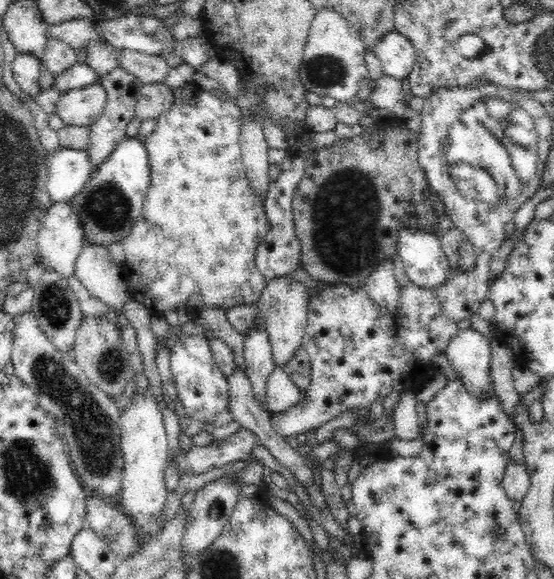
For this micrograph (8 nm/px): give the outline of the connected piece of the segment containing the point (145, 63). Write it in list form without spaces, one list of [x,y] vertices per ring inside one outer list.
[[[118,49],[118,67],[133,73],[144,84],[164,84],[168,77],[168,63],[159,55]]]

